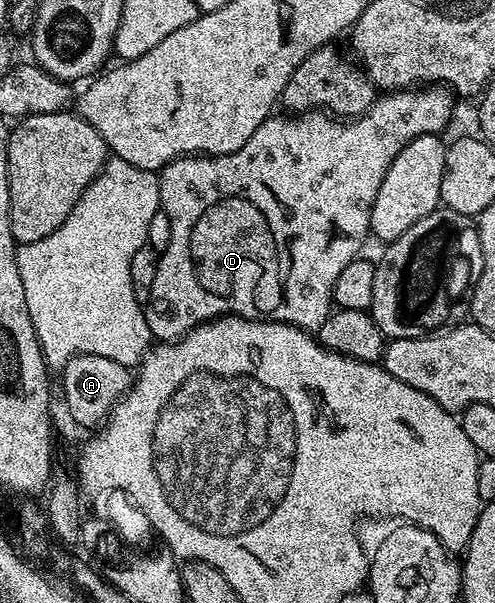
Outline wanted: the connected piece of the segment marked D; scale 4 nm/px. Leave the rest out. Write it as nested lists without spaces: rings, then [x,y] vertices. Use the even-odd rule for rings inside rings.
[[[427,84],[422,88],[408,88],[405,90],[397,90],[394,92],[384,93],[382,96],[376,97],[374,104],[360,114],[357,118],[350,120],[336,120],[330,113],[322,110],[308,110],[300,113],[298,116],[287,116],[291,118],[278,118],[272,116],[264,120],[261,128],[257,128],[257,132],[253,132],[253,136],[249,136],[249,140],[245,140],[245,144],[241,144],[241,148],[237,148],[237,152],[229,152],[228,154],[216,154],[214,156],[188,156],[186,158],[174,158],[168,166],[164,166],[158,171],[159,175],[159,204],[165,212],[165,216],[169,216],[169,244],[162,250],[157,264],[157,276],[153,280],[153,288],[149,292],[149,300],[145,303],[145,313],[147,323],[151,329],[152,339],[158,340],[163,344],[170,344],[184,338],[194,326],[200,326],[203,322],[212,322],[215,318],[225,318],[234,316],[236,318],[255,318],[258,322],[288,322],[290,326],[296,326],[308,332],[317,332],[321,328],[321,324],[325,324],[325,320],[333,312],[333,299],[335,297],[335,285],[337,284],[337,276],[341,276],[341,271],[345,269],[345,264],[349,264],[354,258],[360,257],[363,241],[369,238],[371,234],[371,213],[373,212],[373,204],[377,200],[377,188],[381,188],[381,180],[385,180],[385,172],[389,172],[389,164],[393,164],[393,160],[397,160],[397,152],[401,152],[401,148],[405,148],[405,144],[409,144],[417,136],[425,136],[426,134],[444,133],[443,129],[451,122],[451,98],[453,94],[450,89],[444,88],[439,84]]]

